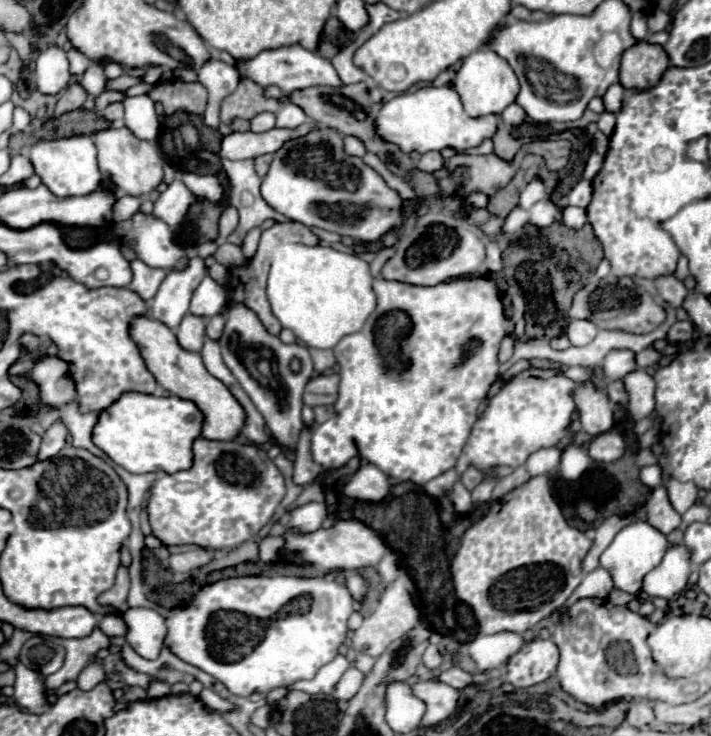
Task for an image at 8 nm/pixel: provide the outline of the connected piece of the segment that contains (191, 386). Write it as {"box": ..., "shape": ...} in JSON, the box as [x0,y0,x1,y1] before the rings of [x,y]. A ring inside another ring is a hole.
{"box":[130,316,244,440],"shape":[[[134,316],[130,324],[130,338],[136,342],[146,368],[152,372],[156,382],[164,386],[170,394],[190,400],[198,406],[198,410],[204,414],[204,424],[202,424],[202,436],[208,440],[230,440],[236,438],[242,422],[244,422],[244,410],[236,402],[236,398],[230,394],[230,390],[212,374],[202,364],[202,358],[198,352],[188,352],[178,346],[178,340],[174,332],[168,326],[162,326],[162,322],[148,318],[148,316]]]}

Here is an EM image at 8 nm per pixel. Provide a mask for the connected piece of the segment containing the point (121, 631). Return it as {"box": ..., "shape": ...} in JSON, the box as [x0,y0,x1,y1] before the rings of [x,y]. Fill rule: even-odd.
{"box":[98,616,126,636],"shape":[[[102,616],[98,622],[98,628],[106,636],[124,636],[126,634],[126,624],[122,622],[120,616]]]}

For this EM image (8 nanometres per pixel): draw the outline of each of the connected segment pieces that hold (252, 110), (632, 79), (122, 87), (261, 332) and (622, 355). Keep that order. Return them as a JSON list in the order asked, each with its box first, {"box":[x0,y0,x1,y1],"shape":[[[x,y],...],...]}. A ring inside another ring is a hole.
[{"box":[222,78,280,124],"shape":[[[242,78],[236,92],[228,96],[228,112],[222,114],[222,120],[224,124],[230,124],[234,118],[252,120],[260,112],[278,112],[280,106],[280,98],[266,98],[262,86]]]},{"box":[620,42,670,90],"shape":[[[638,42],[622,54],[620,84],[628,90],[650,90],[668,70],[670,58],[658,44]]]},{"box":[106,74,134,92],"shape":[[[122,74],[120,78],[106,82],[106,90],[118,90],[118,92],[126,92],[130,86],[134,86],[134,78],[128,74]]]},{"box":[220,304,312,448],"shape":[[[242,304],[228,308],[228,318],[224,326],[224,336],[220,338],[222,358],[230,372],[236,376],[240,386],[246,390],[254,406],[262,412],[266,426],[280,446],[294,448],[298,442],[298,434],[302,430],[302,392],[306,382],[312,378],[312,358],[306,346],[300,344],[284,344],[280,338],[266,332],[258,316]],[[300,358],[302,370],[292,372],[290,360]]]},{"box":[602,350,636,380],"shape":[[[612,350],[604,362],[602,362],[602,370],[610,380],[620,380],[624,378],[628,372],[636,370],[636,362],[634,362],[634,352],[630,350]]]}]

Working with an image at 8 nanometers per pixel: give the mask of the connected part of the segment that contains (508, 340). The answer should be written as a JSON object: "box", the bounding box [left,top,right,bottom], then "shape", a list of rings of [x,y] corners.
{"box":[498,336,516,364],"shape":[[[506,336],[506,338],[502,340],[500,354],[498,354],[498,360],[500,360],[502,364],[504,364],[506,360],[510,360],[510,356],[512,356],[512,352],[514,352],[514,342],[516,342],[514,336]]]}

